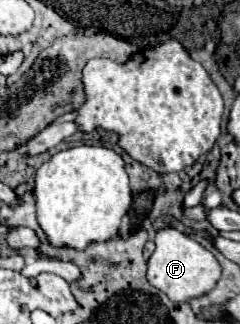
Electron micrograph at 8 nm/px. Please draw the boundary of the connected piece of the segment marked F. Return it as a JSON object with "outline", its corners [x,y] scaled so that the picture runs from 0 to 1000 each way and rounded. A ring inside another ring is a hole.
{"outline":[[[729,704],[663,710],[646,728],[646,759],[646,778],[613,802],[613,864],[629,883],[688,901],[713,932],[754,938],[871,907],[921,858],[921,821],[896,802],[896,790],[871,772],[854,772],[829,747],[813,747],[796,728]]]}

